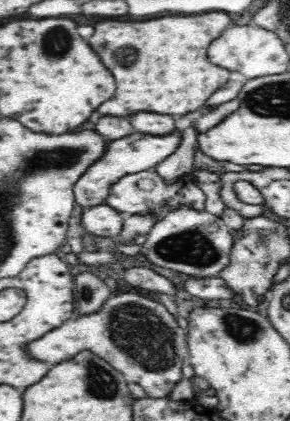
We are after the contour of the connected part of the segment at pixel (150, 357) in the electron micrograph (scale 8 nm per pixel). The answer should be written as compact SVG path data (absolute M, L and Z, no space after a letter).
M120 289L97 313L65 321L43 338L29 342L26 350L37 361L49 362L53 366L73 358L78 352L89 350L125 374L127 382L140 384L149 398L168 398L171 388L182 378L188 340L185 330L179 328L159 299Z

